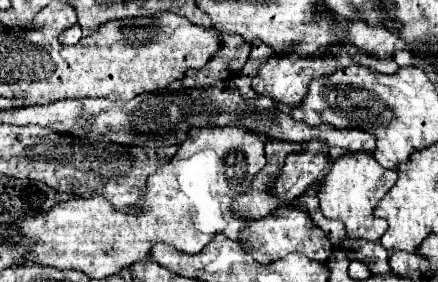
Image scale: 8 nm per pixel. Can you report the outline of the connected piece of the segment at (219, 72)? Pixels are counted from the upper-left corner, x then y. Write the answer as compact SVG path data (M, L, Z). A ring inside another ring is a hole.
M222 33L224 47L220 53L216 53L202 69L188 69L186 77L182 79L184 87L210 87L210 85L222 85L224 81L232 79L240 69L244 67L250 43L246 43L240 35L228 35Z

